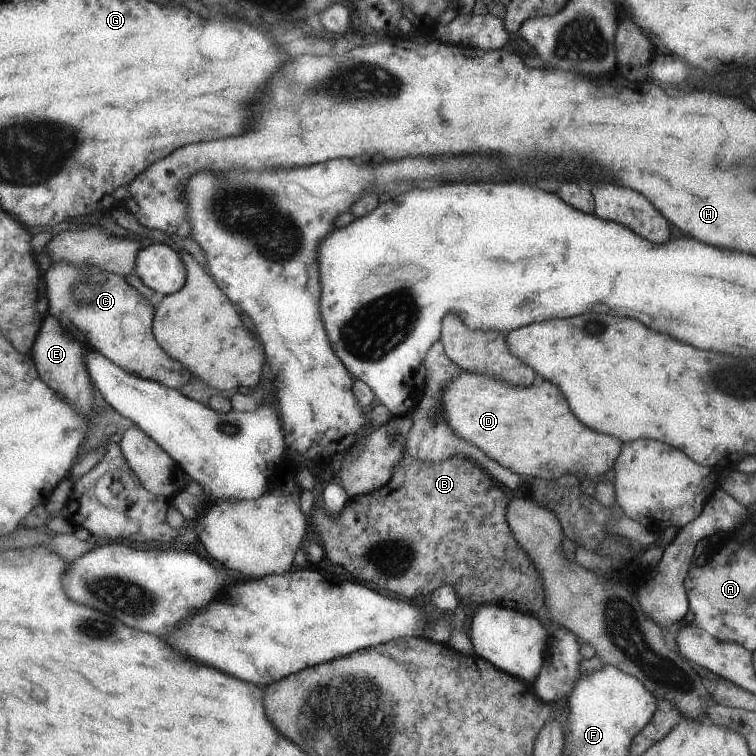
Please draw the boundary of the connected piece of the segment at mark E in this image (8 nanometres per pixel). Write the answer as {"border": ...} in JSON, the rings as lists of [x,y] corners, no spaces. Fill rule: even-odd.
{"border":[[[47,315],[44,318],[29,356],[35,358],[40,377],[45,382],[49,382],[49,386],[53,386],[53,390],[57,390],[57,394],[65,394],[65,398],[69,398],[71,408],[81,406],[81,408],[77,408],[77,412],[81,416],[87,416],[91,412],[94,384],[89,380],[89,374],[87,374],[87,368],[85,368],[85,362],[83,362],[81,344],[53,316]]]}

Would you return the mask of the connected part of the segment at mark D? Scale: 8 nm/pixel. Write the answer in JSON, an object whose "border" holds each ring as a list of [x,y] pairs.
{"border":[[[459,372],[441,390],[441,404],[443,404],[443,422],[457,438],[474,444],[499,466],[511,470],[524,479],[529,480],[532,477],[551,480],[567,473],[580,479],[600,479],[620,456],[621,442],[613,436],[597,434],[587,426],[583,426],[571,414],[563,392],[549,381],[542,381],[539,386],[513,386],[482,374]]]}

